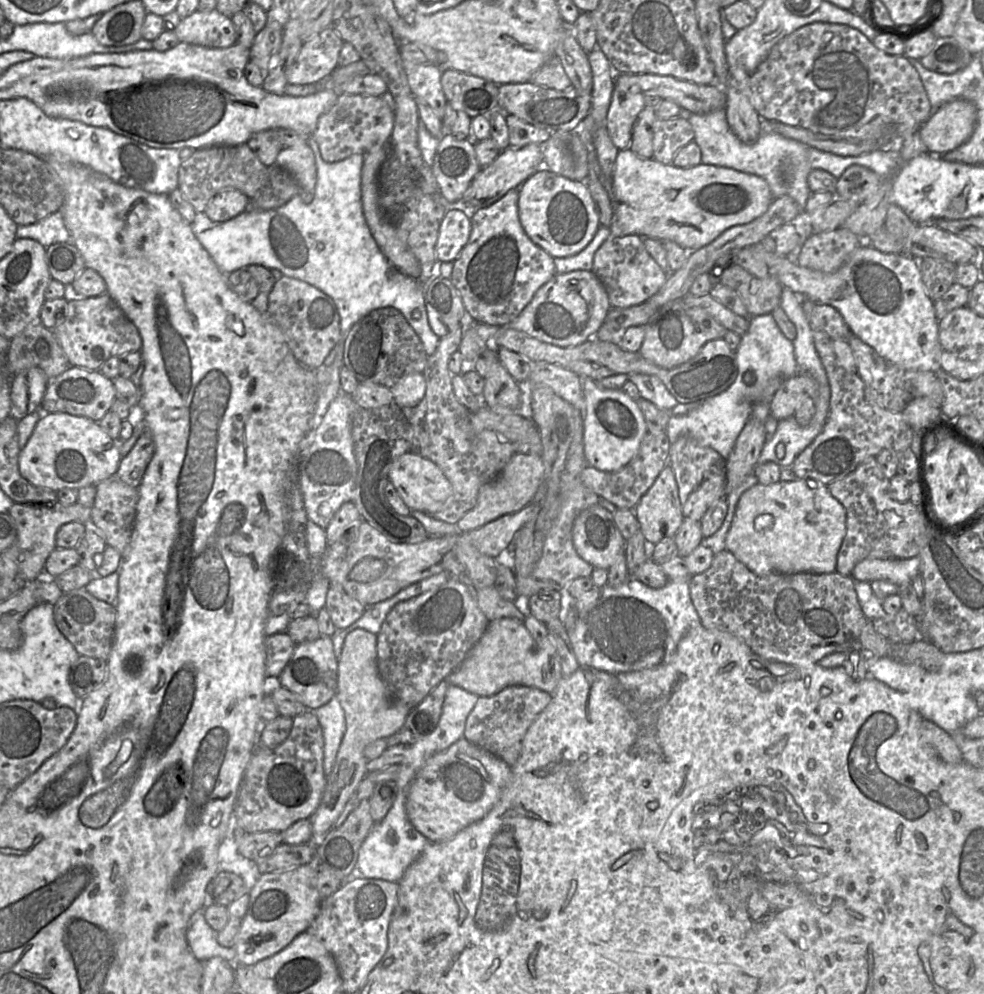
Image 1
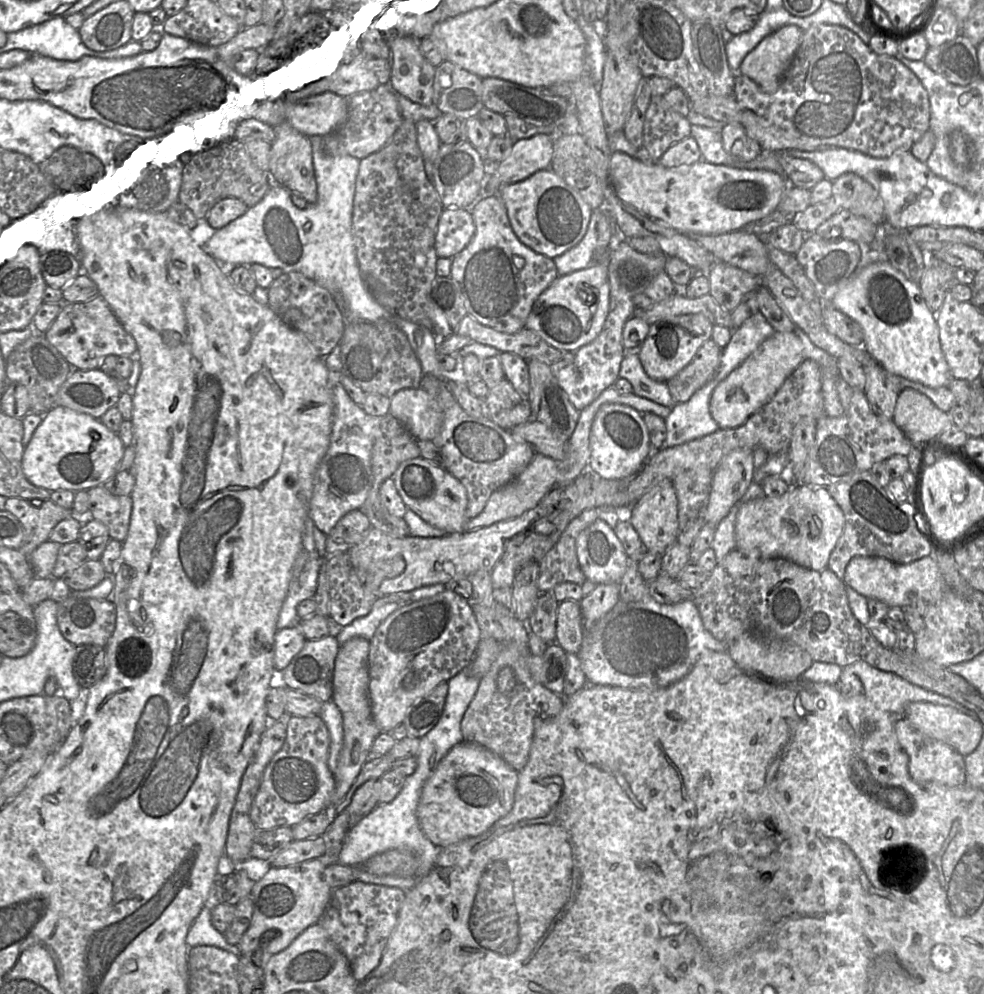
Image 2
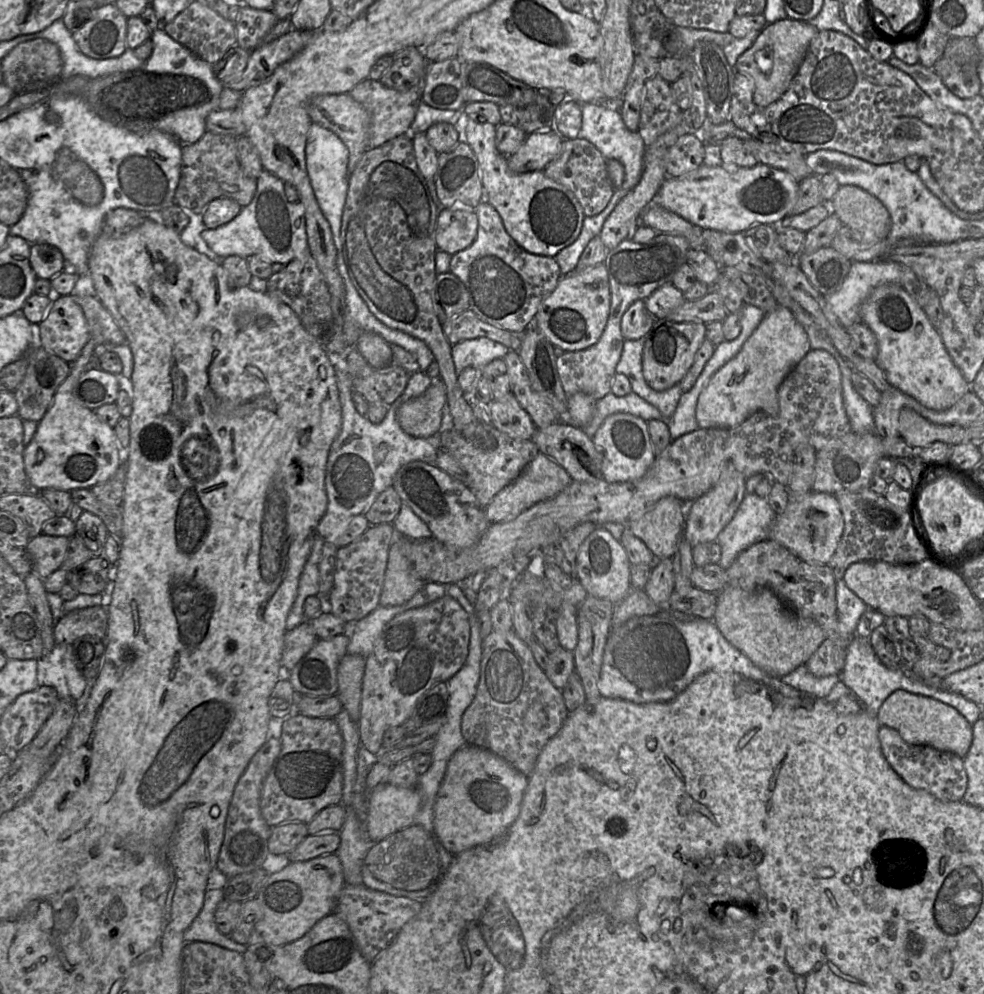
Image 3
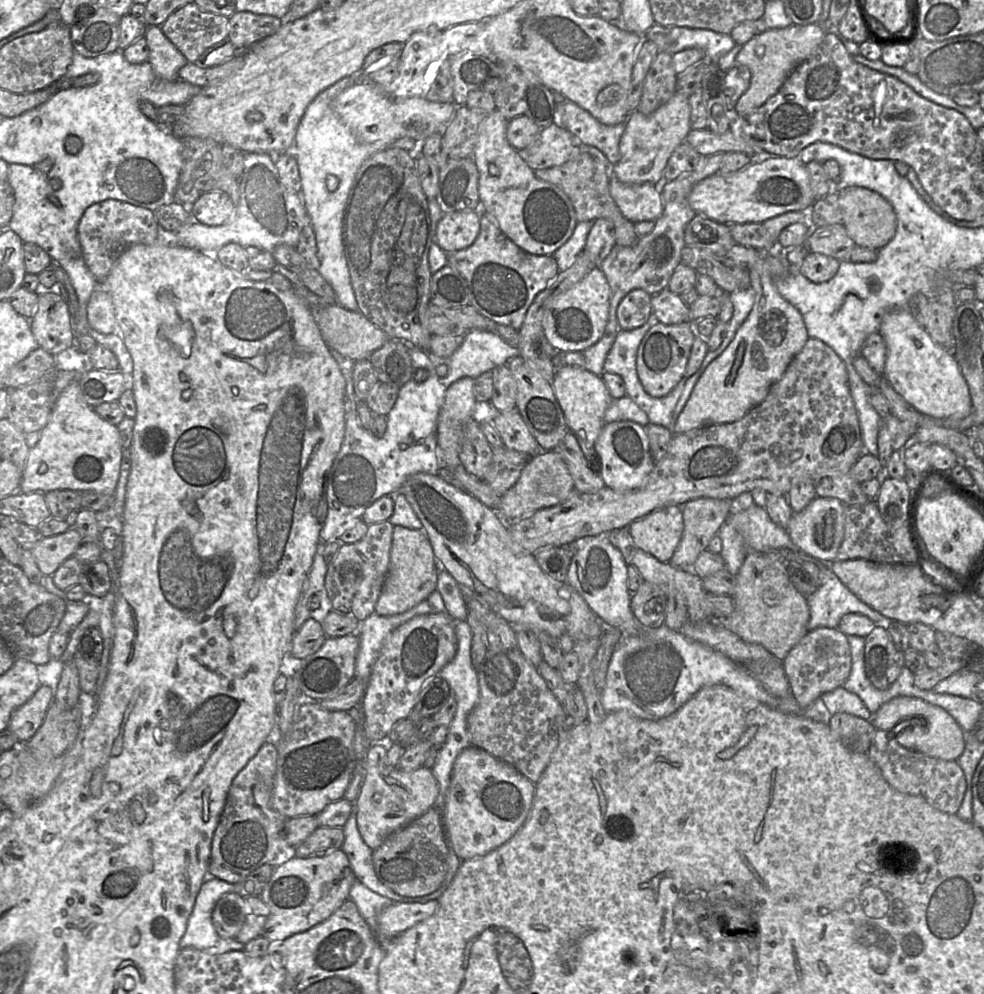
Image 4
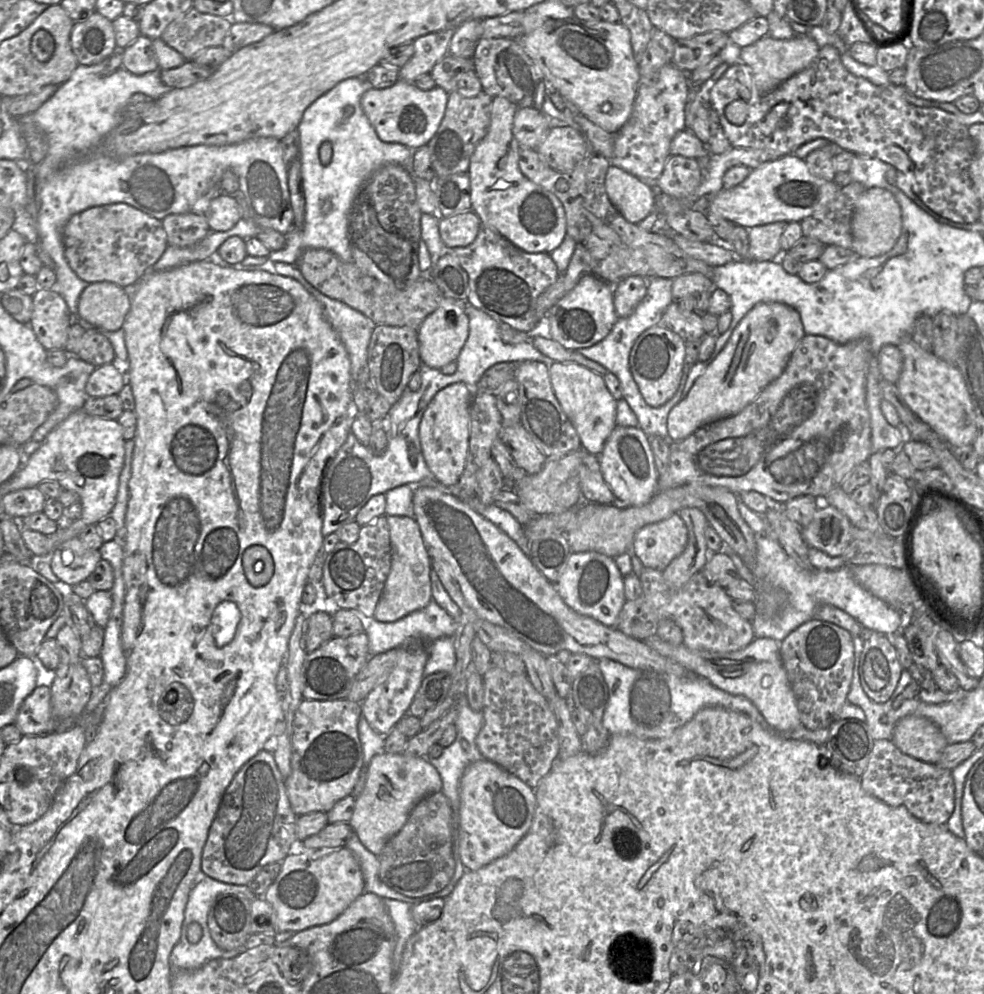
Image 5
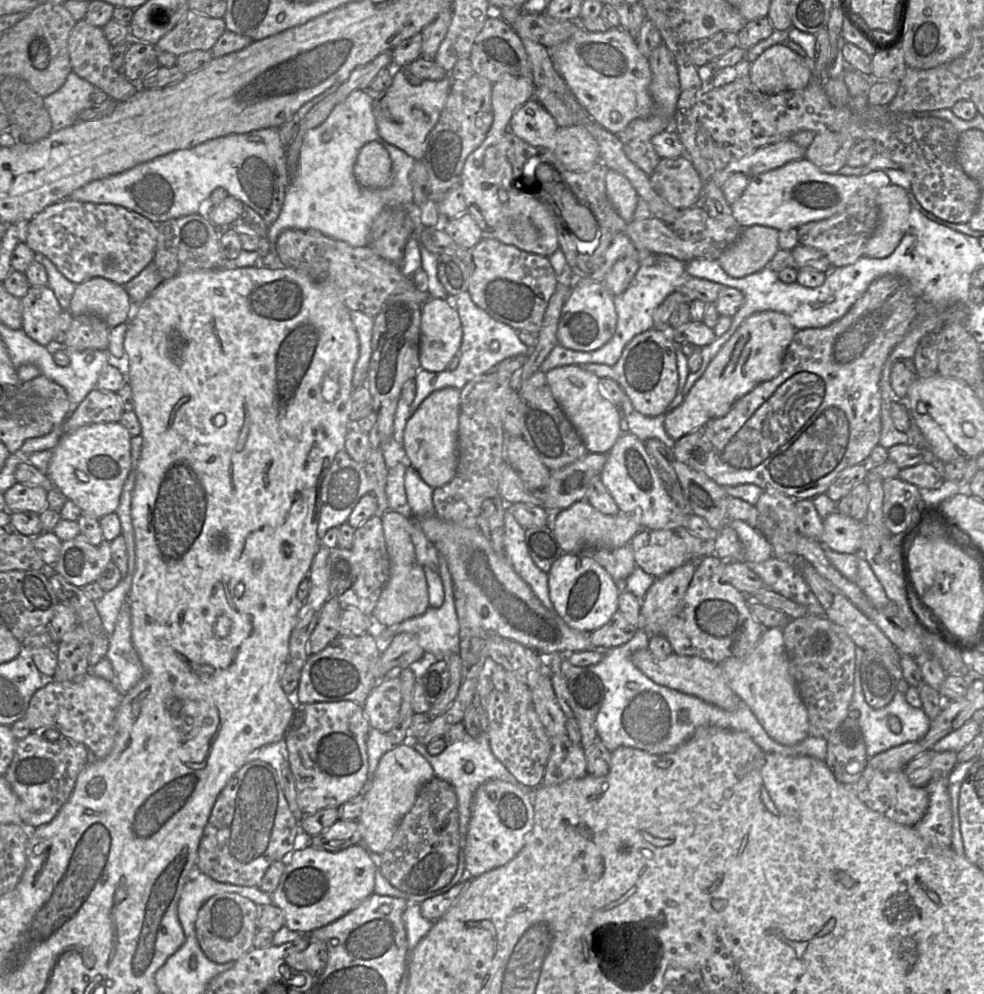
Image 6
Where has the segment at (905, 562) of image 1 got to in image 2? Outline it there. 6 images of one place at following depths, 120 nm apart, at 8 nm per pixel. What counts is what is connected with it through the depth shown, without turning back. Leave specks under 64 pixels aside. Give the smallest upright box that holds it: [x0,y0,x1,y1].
[843,554,945,607]

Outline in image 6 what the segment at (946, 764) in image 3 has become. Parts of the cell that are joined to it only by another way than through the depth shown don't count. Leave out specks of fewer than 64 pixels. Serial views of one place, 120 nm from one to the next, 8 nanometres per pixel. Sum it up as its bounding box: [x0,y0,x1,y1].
[854,767,929,826]

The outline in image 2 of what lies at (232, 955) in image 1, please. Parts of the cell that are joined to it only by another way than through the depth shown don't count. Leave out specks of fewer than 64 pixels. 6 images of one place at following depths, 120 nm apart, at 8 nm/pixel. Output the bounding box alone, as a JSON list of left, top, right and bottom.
[186,905,242,957]

